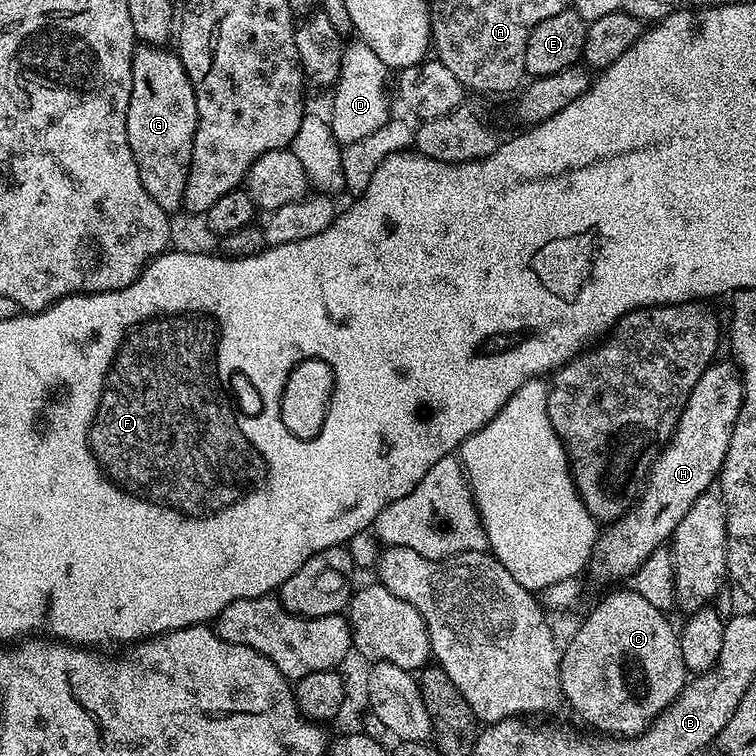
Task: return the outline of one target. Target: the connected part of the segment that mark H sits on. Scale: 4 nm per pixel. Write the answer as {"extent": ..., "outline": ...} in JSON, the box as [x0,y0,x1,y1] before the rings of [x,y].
{"extent":[590,362,744,580],"outline":[[[713,362],[702,374],[702,378],[698,378],[684,407],[676,432],[661,452],[660,457],[652,464],[652,470],[648,474],[639,500],[633,504],[626,515],[611,521],[605,527],[608,529],[605,532],[603,529],[597,535],[596,550],[590,561],[590,572],[593,572],[598,579],[620,580],[623,576],[631,577],[656,550],[665,547],[671,541],[678,522],[682,522],[682,518],[686,518],[686,510],[690,510],[690,506],[694,506],[697,498],[704,495],[717,483],[720,468],[726,458],[726,450],[730,450],[732,428],[736,424],[744,397],[744,381],[740,379],[740,369],[732,362],[720,363]]]}

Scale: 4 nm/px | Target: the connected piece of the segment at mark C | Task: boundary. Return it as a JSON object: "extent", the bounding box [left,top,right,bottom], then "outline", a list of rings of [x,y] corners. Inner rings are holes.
{"extent":[560,586,686,738],"outline":[[[626,586],[621,592],[610,593],[581,622],[572,641],[563,645],[560,658],[560,690],[563,699],[586,723],[593,724],[600,734],[611,734],[616,738],[637,736],[676,701],[684,688],[686,669],[680,637],[666,617],[663,611],[650,605],[641,594]]]}

